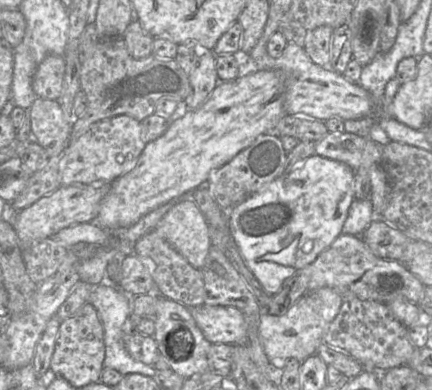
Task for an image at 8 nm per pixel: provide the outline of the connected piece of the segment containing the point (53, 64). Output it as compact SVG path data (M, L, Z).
M51 54L38 65L32 79L32 88L37 97L56 100L62 90L66 59L64 55Z

